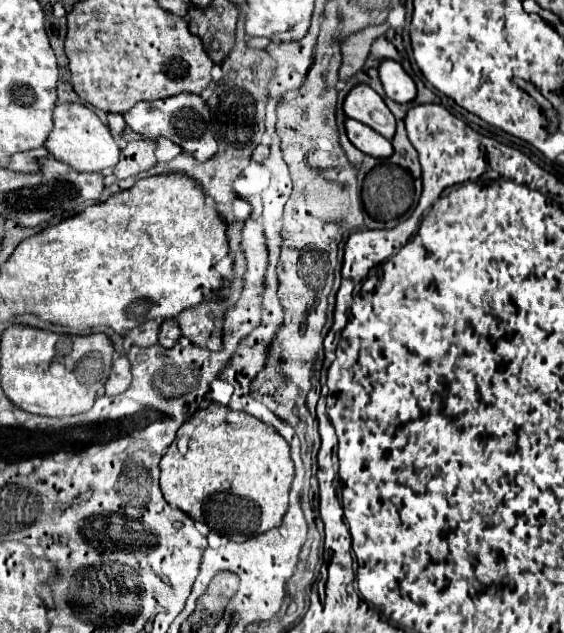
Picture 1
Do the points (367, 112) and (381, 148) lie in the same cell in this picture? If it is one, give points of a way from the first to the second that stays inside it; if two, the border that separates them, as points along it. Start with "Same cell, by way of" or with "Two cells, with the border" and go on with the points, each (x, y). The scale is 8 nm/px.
Two cells, with the border (348, 118), (362, 122), (362, 124), (369, 126), (372, 130), (375, 130), (378, 134), (391, 141)

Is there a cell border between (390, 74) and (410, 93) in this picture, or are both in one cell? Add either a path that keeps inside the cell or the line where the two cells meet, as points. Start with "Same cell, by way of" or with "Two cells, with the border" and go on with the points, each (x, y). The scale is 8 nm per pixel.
Same cell, by way of (400, 86)

